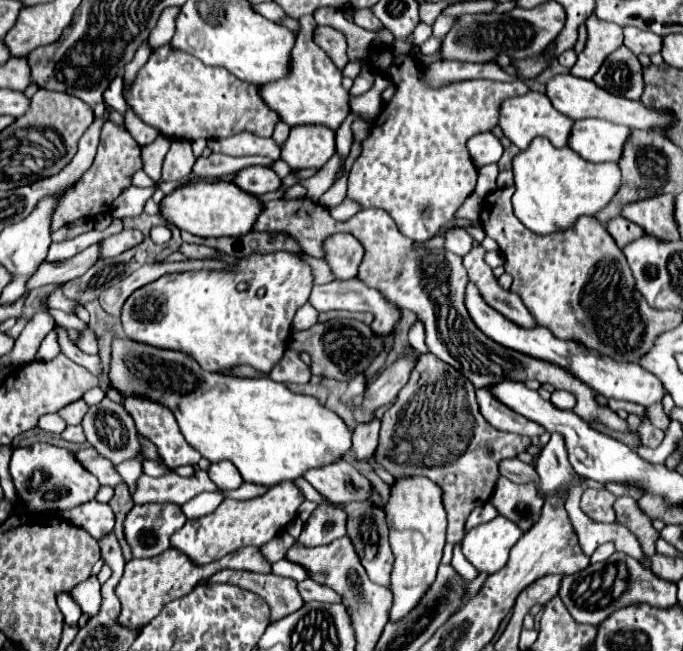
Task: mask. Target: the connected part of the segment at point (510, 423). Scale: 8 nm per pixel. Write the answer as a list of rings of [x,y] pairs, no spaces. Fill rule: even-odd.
[[[480,387],[476,389],[476,399],[480,405],[480,413],[482,417],[496,427],[498,431],[510,431],[516,435],[526,435],[526,437],[534,437],[534,435],[542,435],[544,429],[540,429],[540,425],[528,421],[526,417],[520,417],[520,413],[508,409],[506,405],[502,405],[488,387]]]

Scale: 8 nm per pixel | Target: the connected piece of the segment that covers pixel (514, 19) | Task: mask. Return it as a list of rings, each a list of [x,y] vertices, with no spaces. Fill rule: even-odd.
[[[556,1],[542,3],[534,9],[522,9],[514,7],[508,13],[476,13],[476,15],[458,15],[452,29],[444,35],[440,55],[444,61],[472,61],[472,63],[488,63],[496,59],[498,53],[506,53],[510,59],[520,61],[528,59],[558,37],[558,33],[564,29],[566,23],[566,11],[560,9]]]

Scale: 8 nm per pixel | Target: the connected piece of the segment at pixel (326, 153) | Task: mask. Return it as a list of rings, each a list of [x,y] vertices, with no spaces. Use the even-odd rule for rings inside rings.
[[[304,125],[290,131],[282,147],[282,159],[292,169],[320,169],[336,153],[334,133],[324,125]]]

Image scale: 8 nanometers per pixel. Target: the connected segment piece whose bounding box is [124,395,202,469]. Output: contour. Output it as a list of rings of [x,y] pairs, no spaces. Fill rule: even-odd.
[[[130,395],[130,397],[126,397],[124,407],[132,415],[132,419],[136,421],[136,429],[140,433],[144,433],[144,437],[152,439],[152,443],[158,447],[158,453],[160,453],[162,461],[168,463],[170,469],[176,469],[180,465],[192,465],[192,467],[198,465],[198,461],[202,459],[202,455],[180,433],[180,427],[176,423],[176,417],[174,417],[172,409],[168,409],[162,403],[152,401],[152,399],[144,397],[144,395]]]

